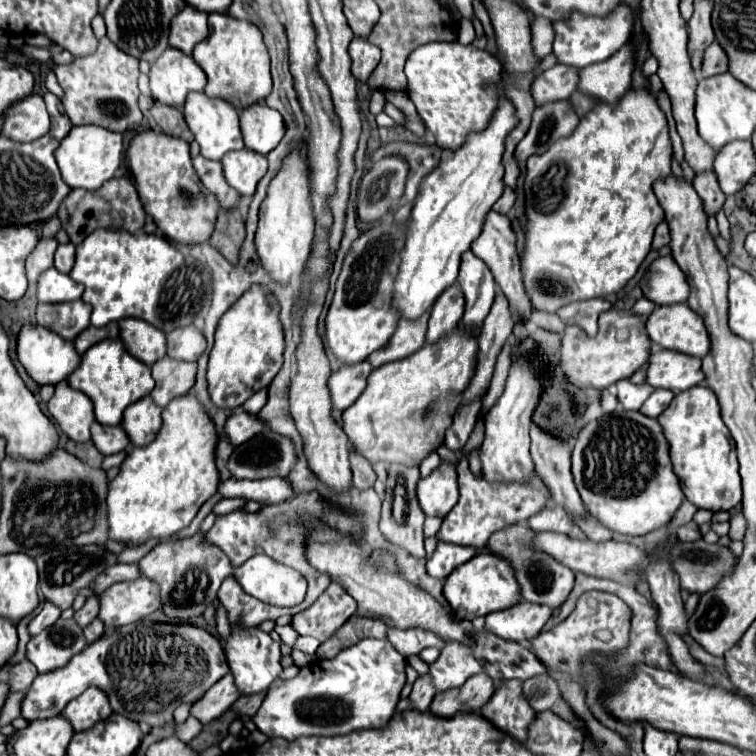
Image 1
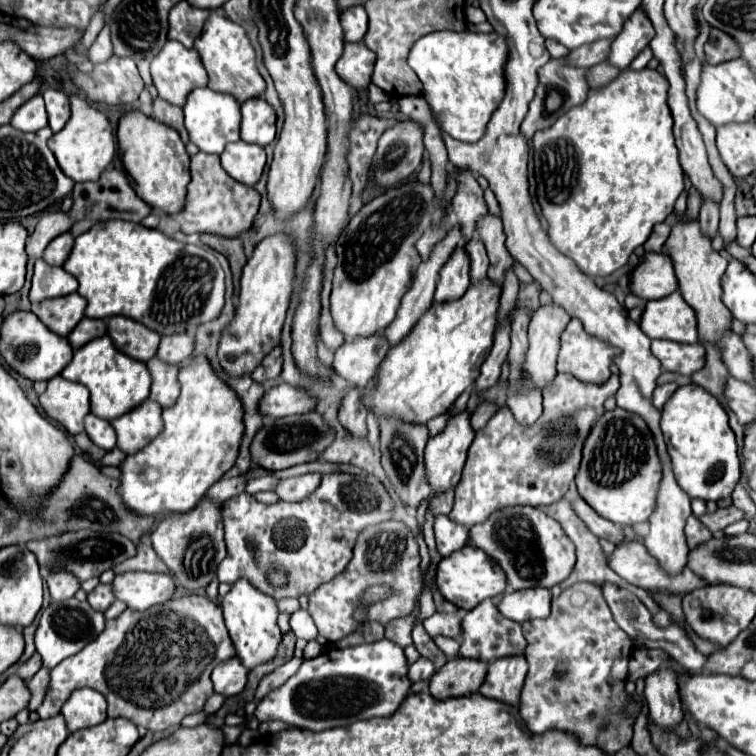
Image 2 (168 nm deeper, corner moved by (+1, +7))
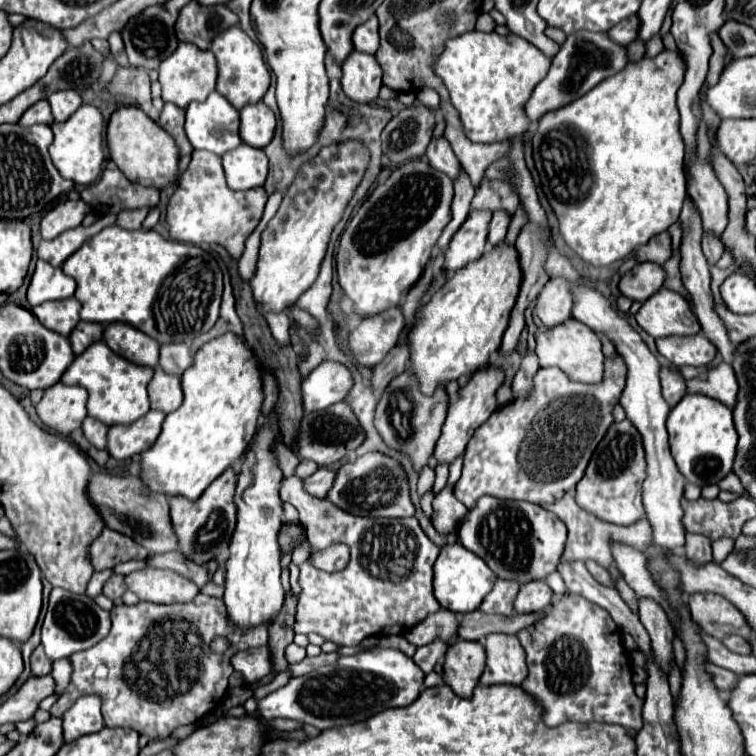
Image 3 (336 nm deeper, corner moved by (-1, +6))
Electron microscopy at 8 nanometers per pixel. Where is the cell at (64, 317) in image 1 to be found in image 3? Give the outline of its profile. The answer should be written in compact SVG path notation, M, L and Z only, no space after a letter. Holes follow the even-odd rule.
M76 298L42 302L40 306L34 306L32 312L46 328L50 328L62 336L70 336L74 326L80 322L80 316L78 316L80 302Z

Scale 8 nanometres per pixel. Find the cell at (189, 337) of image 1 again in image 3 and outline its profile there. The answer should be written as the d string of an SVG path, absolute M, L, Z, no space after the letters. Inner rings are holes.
M166 344L160 346L158 364L162 366L162 370L168 370L168 374L182 376L182 372L192 364L192 354L186 344Z

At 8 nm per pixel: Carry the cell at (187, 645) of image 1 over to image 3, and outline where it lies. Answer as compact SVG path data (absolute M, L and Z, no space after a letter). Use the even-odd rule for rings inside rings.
M198 594L192 602L186 604L154 604L142 600L134 606L114 606L110 614L110 634L102 642L94 644L90 650L70 656L74 664L72 680L58 702L50 708L52 716L64 716L64 712L70 710L70 706L78 698L86 694L96 694L102 700L102 716L108 728L132 728L138 734L148 736L150 740L164 740L178 726L194 724L222 702L228 690L228 678L234 672L230 668L230 658L238 650L266 646L268 642L268 630L234 630L234 626L226 622L226 604L222 602L222 598L212 598L206 594ZM214 636L226 636L230 640L230 648L226 650L226 654L220 656L210 650L210 642Z

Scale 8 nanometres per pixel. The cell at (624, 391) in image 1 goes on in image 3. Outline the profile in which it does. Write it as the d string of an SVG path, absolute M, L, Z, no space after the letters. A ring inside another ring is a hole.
M720 362L718 366L708 368L700 376L688 380L686 386L690 394L704 394L704 396L720 400L728 408L734 408L738 382L736 382L732 366L726 366L726 362Z

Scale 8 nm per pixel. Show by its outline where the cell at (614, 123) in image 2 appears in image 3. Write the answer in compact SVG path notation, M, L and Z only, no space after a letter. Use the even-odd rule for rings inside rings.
M664 48L654 58L644 56L638 62L628 62L624 70L620 70L618 74L602 80L602 84L598 84L590 92L586 92L582 98L570 102L570 106L562 106L562 110L552 110L550 114L544 114L540 118L538 130L536 130L534 138L532 138L536 170L540 174L540 182L542 182L542 188L546 192L546 196L548 196L548 202L550 202L554 214L558 216L560 232L562 232L566 244L582 260L586 260L586 262L590 262L594 266L608 266L608 264L612 264L616 260L622 260L630 252L634 252L638 246L646 244L652 236L666 232L678 220L682 202L686 198L686 178L684 178L684 142L682 142L680 124L678 124L680 116L678 116L678 108L676 108L676 90L680 88L680 84L684 80L684 72L686 72L686 68L684 68L682 54Z

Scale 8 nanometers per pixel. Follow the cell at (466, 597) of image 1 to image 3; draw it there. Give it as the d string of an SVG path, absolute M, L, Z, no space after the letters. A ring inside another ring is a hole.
M448 542L442 546L440 556L434 564L434 596L442 608L454 614L466 614L480 608L484 596L494 588L496 574L486 566L486 562L474 552L466 550L458 542Z

